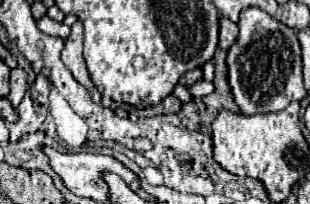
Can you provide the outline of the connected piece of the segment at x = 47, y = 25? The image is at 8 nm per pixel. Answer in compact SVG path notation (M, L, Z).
M48 16L38 20L38 28L48 36L58 36L58 38L68 38L68 34L70 34L70 28L64 22L54 22Z

